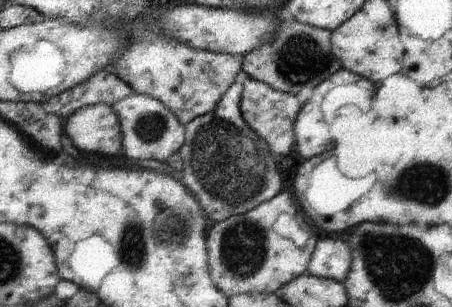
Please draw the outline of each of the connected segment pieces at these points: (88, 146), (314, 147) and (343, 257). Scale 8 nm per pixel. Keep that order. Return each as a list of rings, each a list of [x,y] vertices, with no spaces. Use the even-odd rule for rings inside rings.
[[[108,103],[84,106],[74,111],[65,123],[64,132],[82,152],[104,156],[123,154],[120,122]]]
[[[342,68],[332,74],[332,76],[329,76],[326,80],[323,80],[319,85],[316,85],[311,98],[303,104],[302,108],[300,108],[300,112],[296,114],[296,120],[291,124],[294,127],[295,150],[300,154],[303,160],[318,156],[318,154],[322,154],[322,152],[334,148],[334,140],[332,140],[332,136],[330,136],[332,126],[324,120],[322,102],[324,102],[324,98],[326,98],[330,92],[334,94],[335,86],[346,86],[346,84],[357,84],[361,88],[364,88],[364,90],[370,90],[370,92],[374,94],[377,89],[374,83],[370,82],[367,78]]]
[[[318,239],[306,274],[344,282],[352,264],[351,252],[352,248],[346,241]]]

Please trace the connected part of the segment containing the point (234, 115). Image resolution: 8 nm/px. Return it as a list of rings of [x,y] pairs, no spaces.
[[[242,72],[212,112],[184,125],[185,141],[178,149],[184,164],[180,181],[200,203],[205,216],[214,222],[256,208],[274,198],[284,184],[282,158],[272,154],[268,144],[244,122],[240,101],[245,78],[248,76]]]

